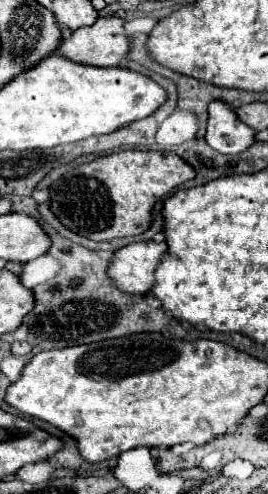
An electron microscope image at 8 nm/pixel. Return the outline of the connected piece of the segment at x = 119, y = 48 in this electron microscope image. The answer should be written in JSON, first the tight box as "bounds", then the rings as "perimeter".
{"bounds":[59,17,129,67],"perimeter":[[[99,17],[95,25],[83,27],[73,31],[69,39],[63,39],[59,49],[63,57],[83,63],[83,65],[95,65],[95,67],[117,67],[121,65],[129,55],[129,35],[125,33],[125,19],[121,17]]]}

